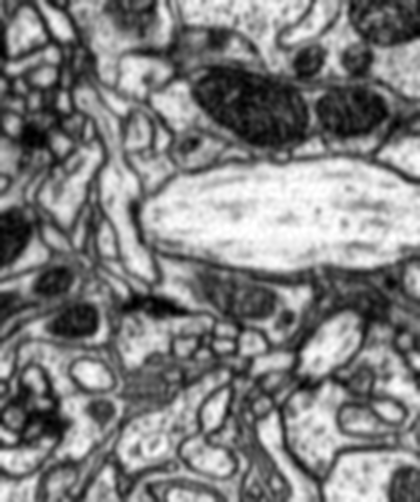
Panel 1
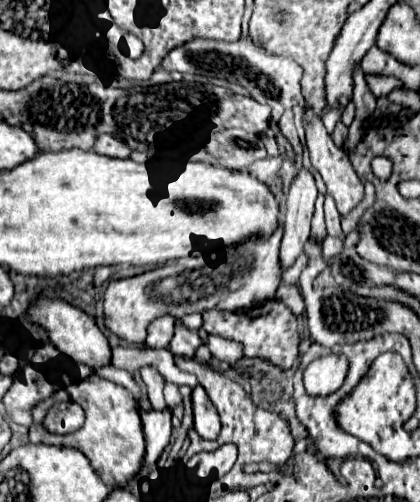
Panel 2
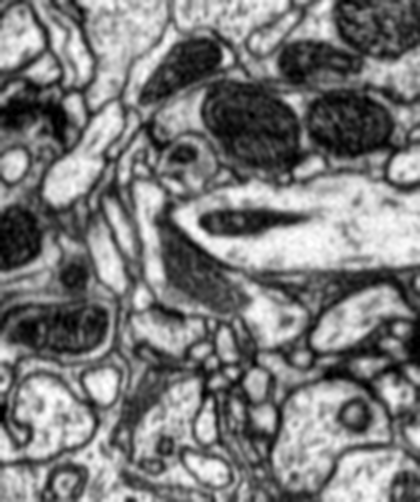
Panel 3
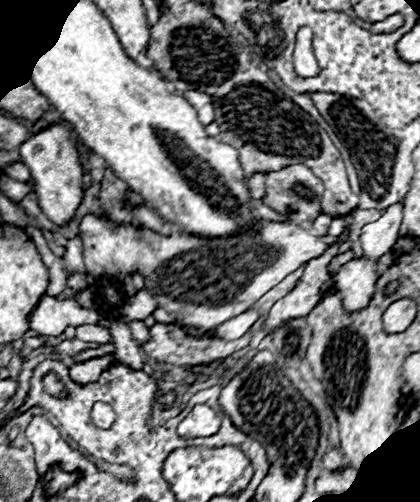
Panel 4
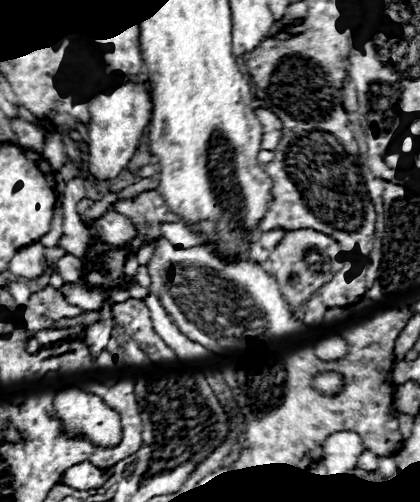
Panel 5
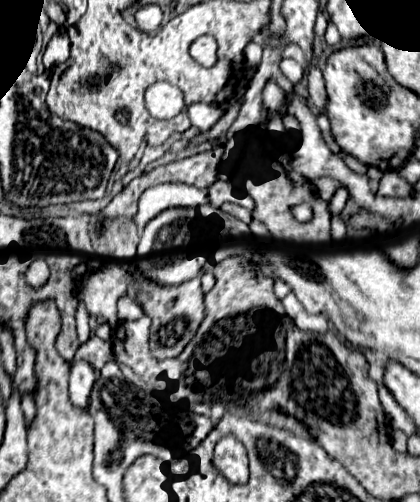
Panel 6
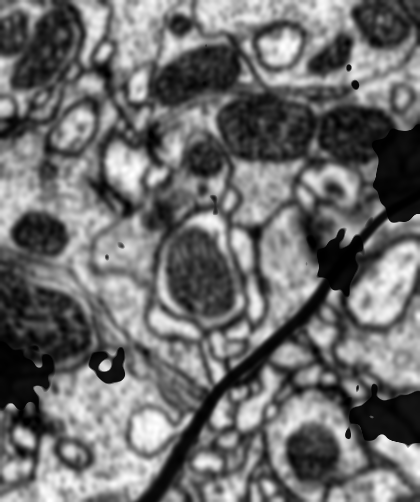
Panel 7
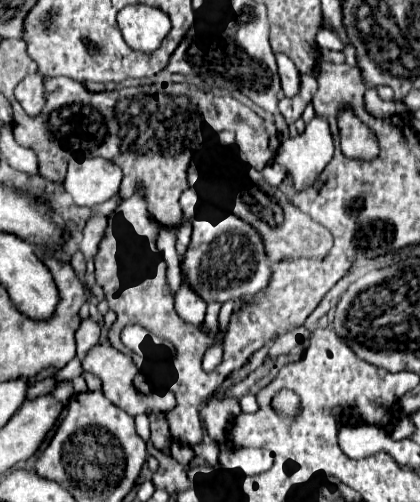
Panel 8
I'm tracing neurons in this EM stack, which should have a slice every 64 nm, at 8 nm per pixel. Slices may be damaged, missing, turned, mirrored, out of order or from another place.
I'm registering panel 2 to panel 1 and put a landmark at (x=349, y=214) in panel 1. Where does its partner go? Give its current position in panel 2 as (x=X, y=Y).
(x=69, y=209)

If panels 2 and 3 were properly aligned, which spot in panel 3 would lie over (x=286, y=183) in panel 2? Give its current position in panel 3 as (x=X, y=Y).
(x=135, y=191)

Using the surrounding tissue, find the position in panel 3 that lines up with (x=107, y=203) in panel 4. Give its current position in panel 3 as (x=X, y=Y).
(x=302, y=295)

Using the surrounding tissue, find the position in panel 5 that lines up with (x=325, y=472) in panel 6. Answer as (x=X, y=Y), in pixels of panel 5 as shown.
(x=373, y=62)

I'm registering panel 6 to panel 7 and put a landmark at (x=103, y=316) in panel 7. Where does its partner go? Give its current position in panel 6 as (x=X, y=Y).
(x=110, y=189)

